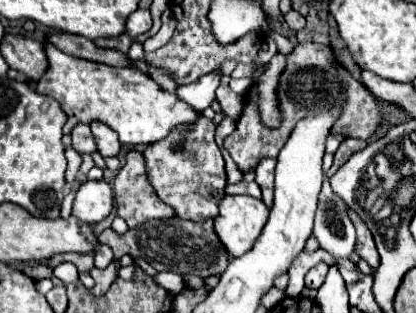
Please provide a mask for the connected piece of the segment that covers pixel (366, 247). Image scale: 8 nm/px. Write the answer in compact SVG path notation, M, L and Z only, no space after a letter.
M349 211L351 213L351 221L355 223L355 229L357 229L357 245L355 245L355 251L361 259L365 259L369 263L371 269L377 269L379 267L379 253L375 249L375 241L373 241L373 235L369 231L369 227L365 225L365 221L355 213L355 211Z

